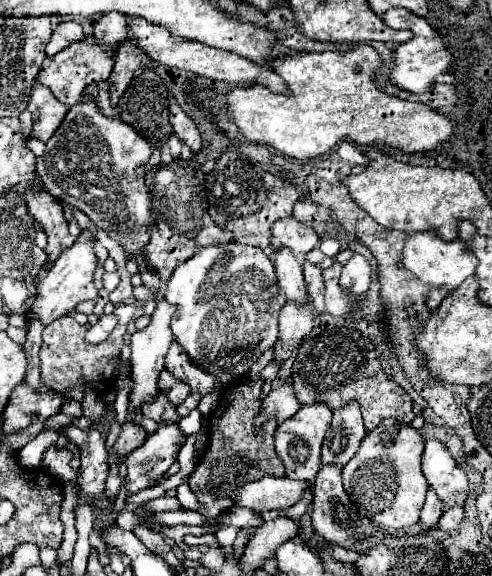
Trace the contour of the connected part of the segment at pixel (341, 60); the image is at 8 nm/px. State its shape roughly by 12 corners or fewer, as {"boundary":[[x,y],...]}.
{"boundary":[[280,54],[226,94],[246,140],[298,160],[342,138],[406,154],[452,138],[426,104],[380,92],[382,60]]}

